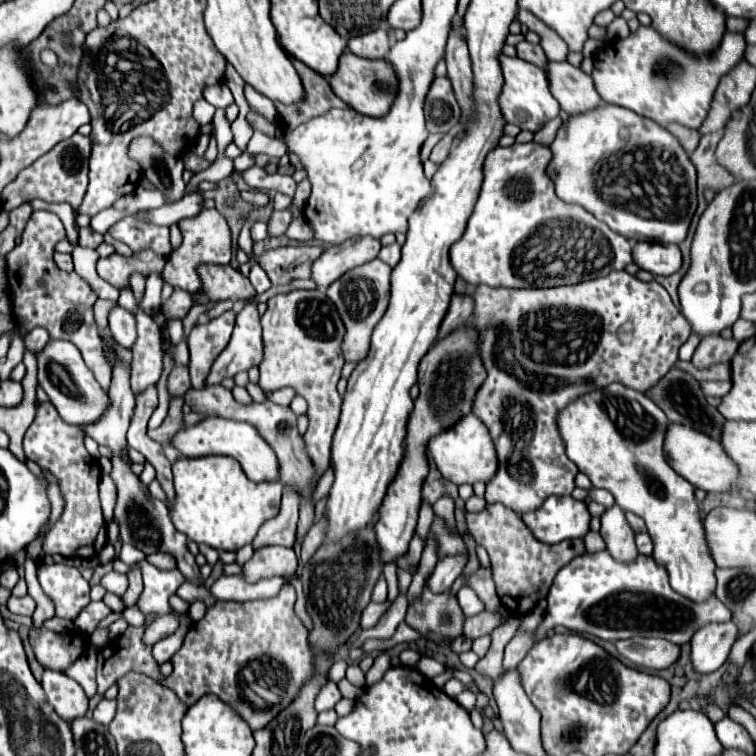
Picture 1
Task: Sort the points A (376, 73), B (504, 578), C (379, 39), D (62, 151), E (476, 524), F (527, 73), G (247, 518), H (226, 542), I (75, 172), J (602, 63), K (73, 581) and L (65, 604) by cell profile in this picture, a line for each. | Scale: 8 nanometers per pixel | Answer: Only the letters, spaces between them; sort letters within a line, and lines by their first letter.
A
B E
C
D I
F
G H
J
K L

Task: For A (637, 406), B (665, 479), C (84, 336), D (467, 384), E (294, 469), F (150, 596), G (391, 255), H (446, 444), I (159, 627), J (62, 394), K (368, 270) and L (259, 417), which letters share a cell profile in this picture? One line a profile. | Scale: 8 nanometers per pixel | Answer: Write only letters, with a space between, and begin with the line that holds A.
A B
C
D
E L
F
G
H
I
J
K

